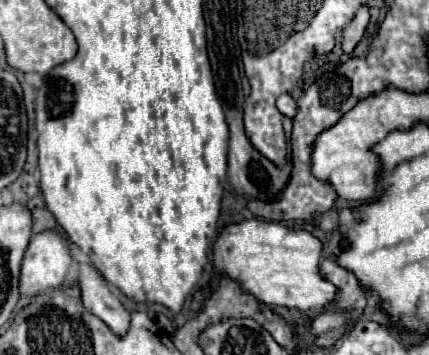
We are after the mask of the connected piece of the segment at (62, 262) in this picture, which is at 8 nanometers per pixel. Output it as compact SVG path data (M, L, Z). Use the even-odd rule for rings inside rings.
M55 230L35 234L21 266L21 294L35 296L45 288L59 288L71 266L71 250Z

